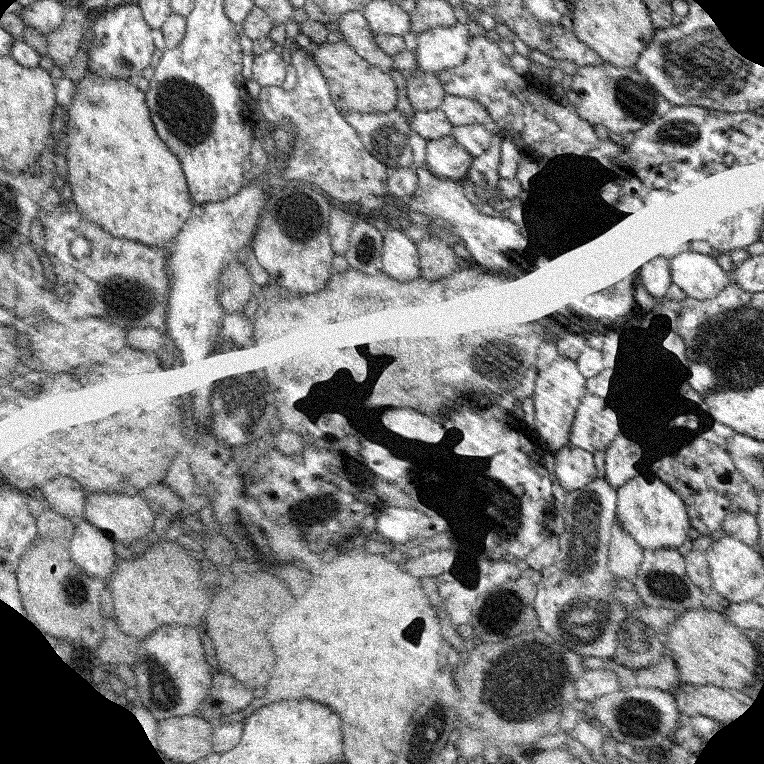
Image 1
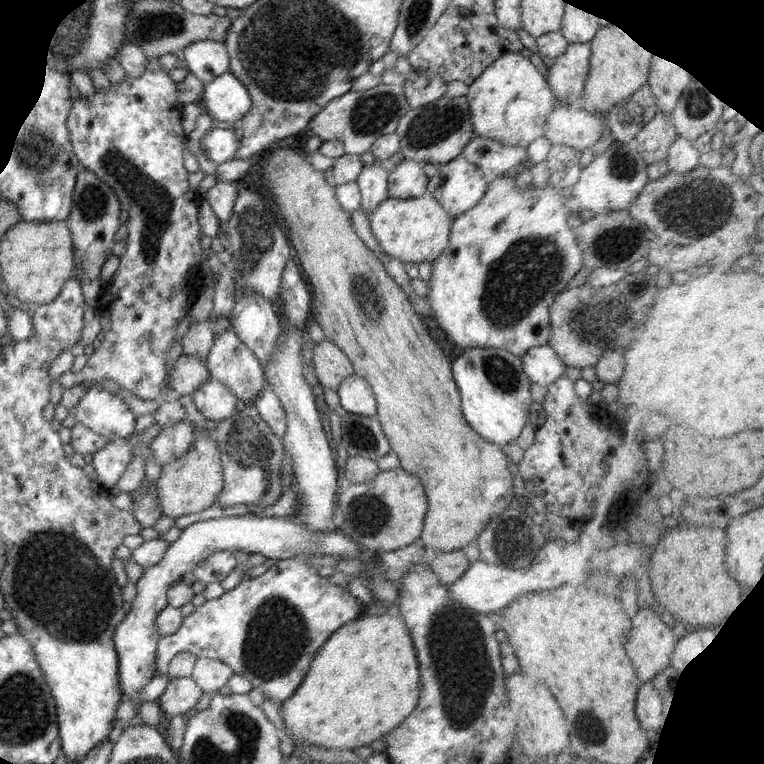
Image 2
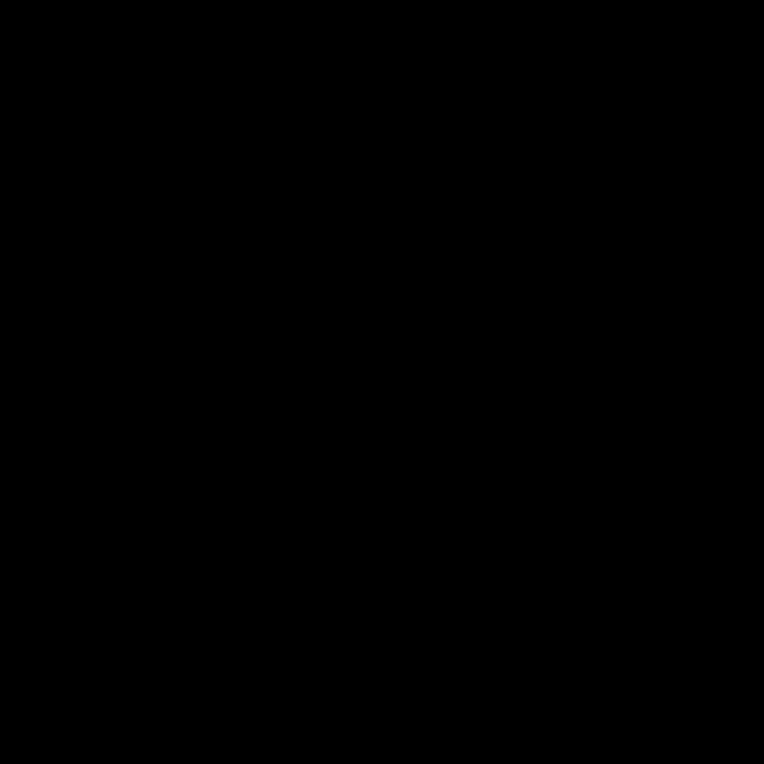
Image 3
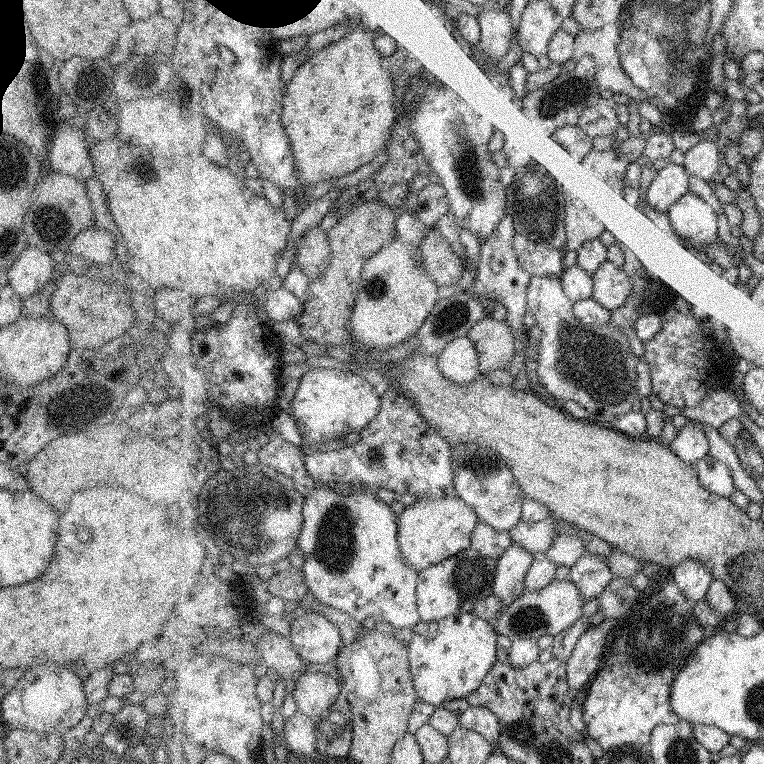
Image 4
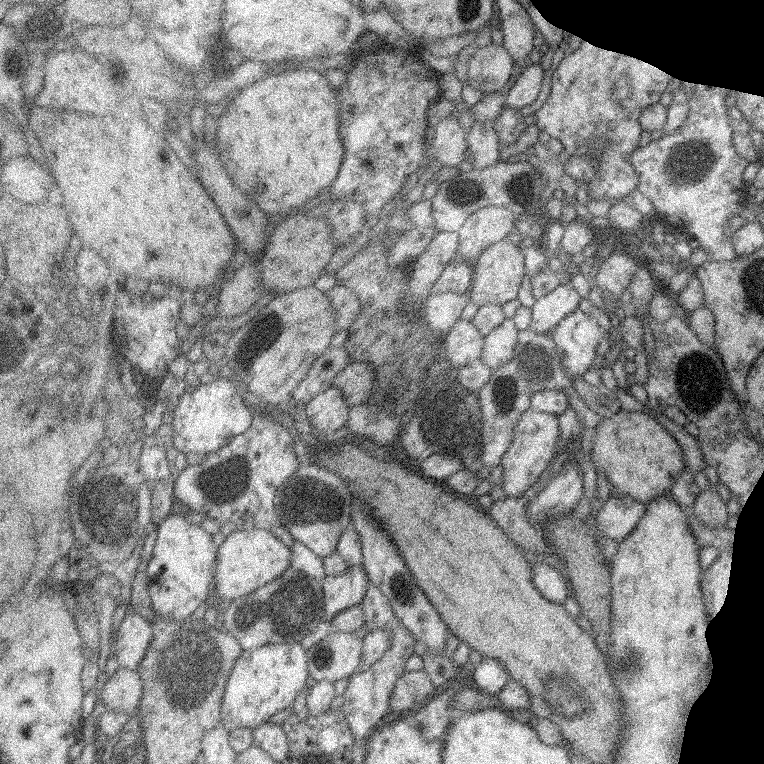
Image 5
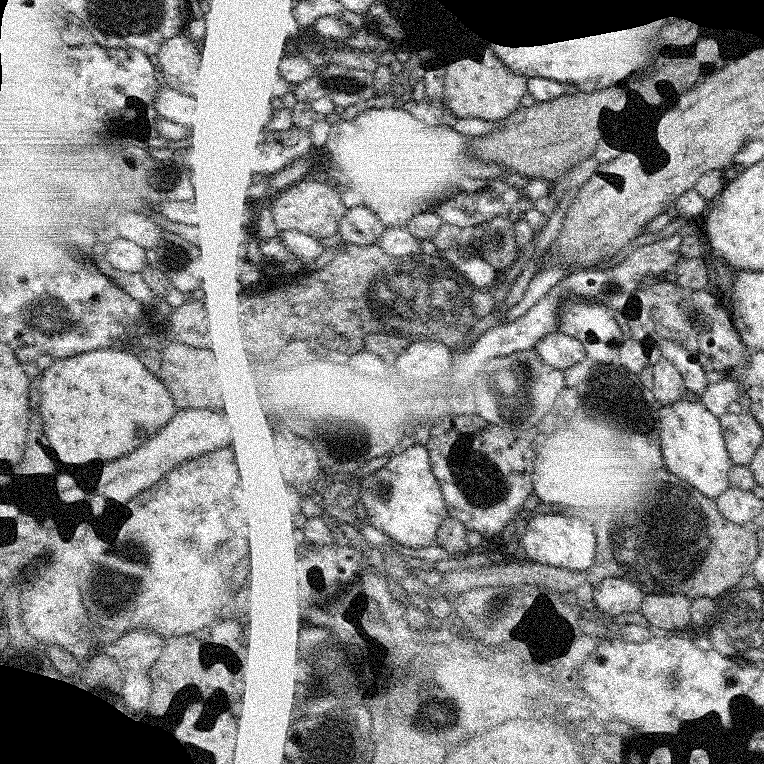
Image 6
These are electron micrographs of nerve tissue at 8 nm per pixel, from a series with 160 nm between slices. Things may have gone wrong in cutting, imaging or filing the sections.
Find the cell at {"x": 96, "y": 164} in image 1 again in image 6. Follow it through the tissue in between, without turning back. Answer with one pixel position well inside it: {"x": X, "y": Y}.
{"x": 98, "y": 406}

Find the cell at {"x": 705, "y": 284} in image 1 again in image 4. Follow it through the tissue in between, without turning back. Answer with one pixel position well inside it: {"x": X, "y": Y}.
{"x": 697, "y": 581}

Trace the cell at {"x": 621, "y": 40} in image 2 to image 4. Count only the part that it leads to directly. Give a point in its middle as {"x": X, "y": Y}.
{"x": 377, "y": 677}

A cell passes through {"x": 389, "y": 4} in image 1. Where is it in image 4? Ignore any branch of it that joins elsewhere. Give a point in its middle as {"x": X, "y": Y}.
{"x": 673, "y": 183}

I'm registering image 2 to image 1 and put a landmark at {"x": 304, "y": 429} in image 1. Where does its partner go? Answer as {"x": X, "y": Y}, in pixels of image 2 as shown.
{"x": 518, "y": 485}

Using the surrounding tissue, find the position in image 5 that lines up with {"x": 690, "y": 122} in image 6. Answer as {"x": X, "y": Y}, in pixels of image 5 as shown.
{"x": 582, "y": 675}

